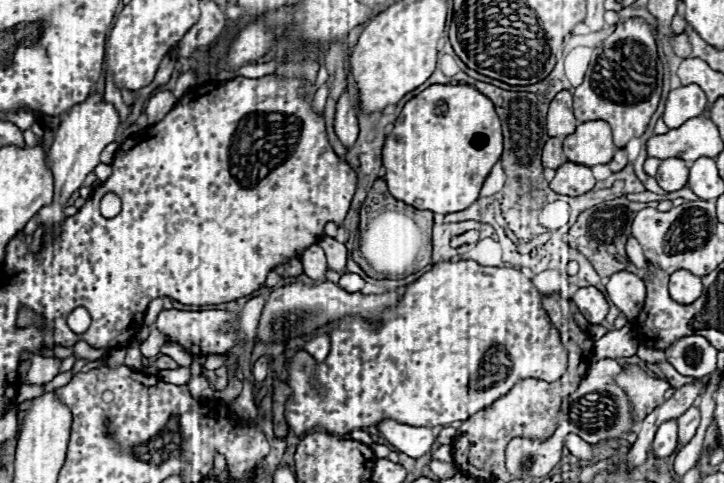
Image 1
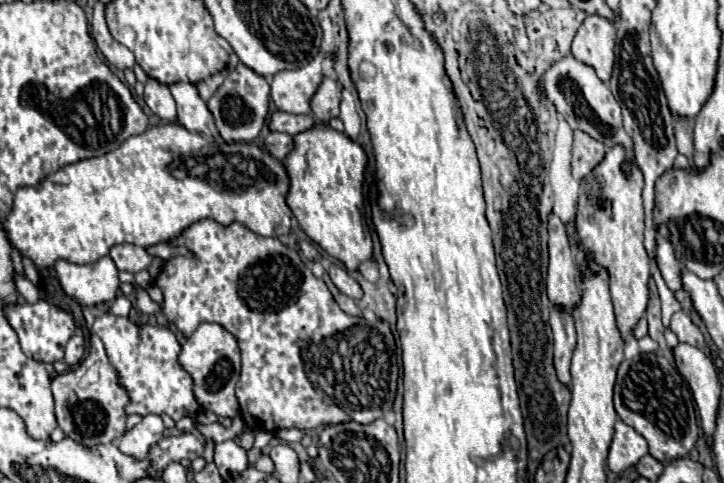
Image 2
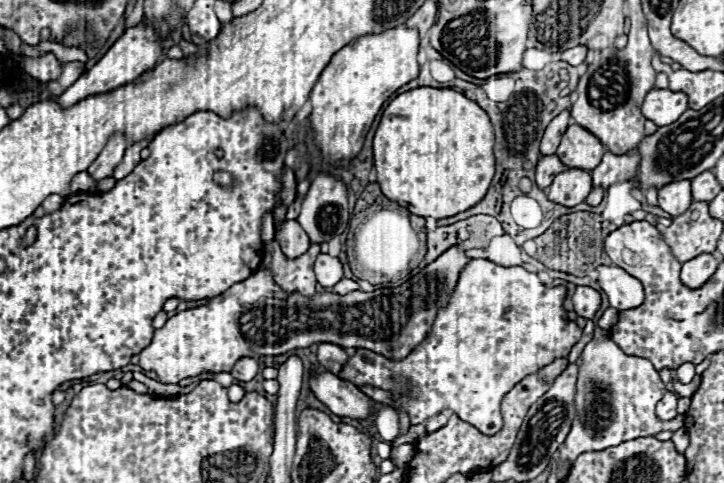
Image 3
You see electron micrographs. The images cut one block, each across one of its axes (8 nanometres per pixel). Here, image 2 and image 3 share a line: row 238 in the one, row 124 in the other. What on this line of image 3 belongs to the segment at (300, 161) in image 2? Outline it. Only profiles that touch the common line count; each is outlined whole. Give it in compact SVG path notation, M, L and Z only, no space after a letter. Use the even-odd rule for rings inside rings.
M402 24L394 30L384 30L382 34L366 34L362 38L356 38L334 54L310 92L314 106L310 124L316 132L316 144L326 154L326 162L340 160L344 156L350 158L354 144L370 130L386 98L400 86L418 78L418 48L418 30Z

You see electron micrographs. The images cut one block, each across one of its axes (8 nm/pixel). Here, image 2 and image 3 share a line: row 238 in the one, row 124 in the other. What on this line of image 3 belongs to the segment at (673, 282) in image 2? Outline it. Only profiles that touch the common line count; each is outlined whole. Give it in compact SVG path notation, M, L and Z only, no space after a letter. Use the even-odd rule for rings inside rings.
M668 88L650 90L642 104L642 114L656 126L674 124L686 110L688 110L688 96L684 92L672 92Z

